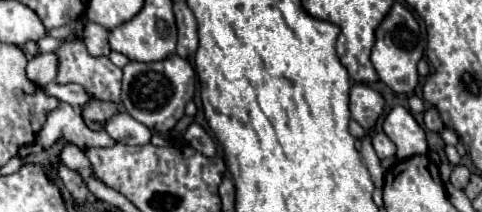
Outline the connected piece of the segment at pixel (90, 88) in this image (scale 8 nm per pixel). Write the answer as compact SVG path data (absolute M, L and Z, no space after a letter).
M74 39L74 41L66 41L62 47L58 47L56 51L58 57L58 75L56 75L56 83L66 85L66 83L78 83L80 87L86 89L86 93L94 99L102 99L102 101L112 101L116 105L120 105L120 81L122 81L122 71L108 59L108 57L92 57L86 51L86 45L82 39Z

